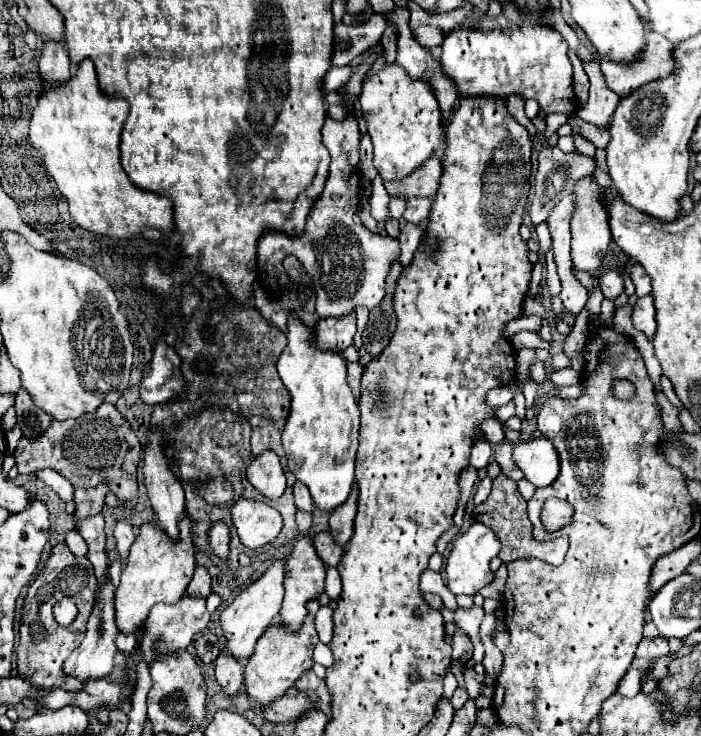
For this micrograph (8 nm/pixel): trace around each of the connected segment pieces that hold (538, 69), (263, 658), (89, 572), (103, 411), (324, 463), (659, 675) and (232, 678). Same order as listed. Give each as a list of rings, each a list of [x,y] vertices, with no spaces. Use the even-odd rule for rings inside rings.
[[[483,15],[477,29],[457,27],[441,43],[439,57],[443,69],[451,79],[455,79],[459,93],[495,97],[521,93],[525,99],[535,99],[541,111],[547,115],[571,115],[577,97],[573,93],[573,69],[567,59],[565,39],[553,27],[547,27],[541,21],[527,21],[521,27],[509,25],[505,30],[490,26],[489,17]]]
[[[311,599],[307,603],[307,617],[303,619],[303,625],[299,631],[291,631],[285,625],[277,623],[271,625],[257,641],[253,655],[245,663],[245,687],[247,695],[253,697],[259,705],[267,705],[275,697],[285,695],[287,689],[295,685],[295,681],[313,667],[313,647],[319,643],[313,617],[319,611],[319,601]]]
[[[57,543],[51,553],[49,559],[43,567],[43,571],[33,579],[33,583],[27,589],[27,597],[25,597],[25,605],[23,605],[23,615],[21,615],[21,627],[19,627],[19,645],[17,645],[17,669],[21,677],[31,679],[35,685],[51,689],[51,687],[65,687],[67,681],[75,681],[69,679],[63,671],[63,661],[69,657],[69,653],[83,641],[83,629],[85,629],[85,621],[87,621],[87,613],[91,613],[89,603],[95,601],[95,593],[97,593],[97,579],[93,573],[93,565],[89,563],[87,557],[75,557],[65,543]],[[55,591],[61,591],[65,597],[75,597],[79,605],[79,617],[71,627],[61,627],[57,625],[57,621],[53,619],[53,605],[57,603],[57,599],[53,597]]]
[[[103,403],[95,415],[83,415],[73,423],[57,423],[35,441],[21,439],[15,449],[19,473],[35,473],[41,469],[55,469],[75,487],[95,487],[99,479],[111,479],[111,491],[129,501],[137,497],[137,467],[141,459],[141,443],[131,425],[117,411],[115,405]]]
[[[289,315],[287,321],[287,347],[277,361],[277,371],[291,393],[291,413],[283,431],[283,449],[287,453],[289,471],[303,481],[313,501],[323,511],[333,511],[337,505],[345,503],[355,481],[355,453],[359,441],[359,407],[347,385],[347,359],[337,351],[321,351],[315,347],[315,329],[307,327],[299,317]]]
[[[661,657],[661,659],[655,659],[657,663],[653,665],[653,671],[649,675],[643,675],[643,681],[645,679],[663,679],[665,677],[665,671],[667,671],[667,663],[671,661],[669,657]]]
[[[223,649],[221,655],[215,659],[215,677],[221,689],[229,697],[235,697],[243,685],[243,663],[237,661],[227,649]]]

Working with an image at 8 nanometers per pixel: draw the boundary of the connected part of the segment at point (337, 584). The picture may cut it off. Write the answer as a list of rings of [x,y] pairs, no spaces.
[[[327,569],[327,579],[325,579],[325,593],[331,597],[331,599],[337,599],[339,593],[341,593],[341,577],[337,573],[337,569]]]

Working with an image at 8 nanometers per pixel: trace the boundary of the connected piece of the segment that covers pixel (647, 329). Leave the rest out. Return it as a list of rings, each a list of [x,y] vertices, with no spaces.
[[[653,295],[639,297],[635,307],[633,307],[633,323],[639,331],[643,331],[647,337],[653,337],[657,331],[657,321],[655,321],[655,305],[653,305]]]

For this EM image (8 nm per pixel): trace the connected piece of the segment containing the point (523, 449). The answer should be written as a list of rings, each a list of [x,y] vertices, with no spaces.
[[[537,437],[513,447],[513,461],[535,487],[549,487],[559,475],[559,453],[547,437]]]

